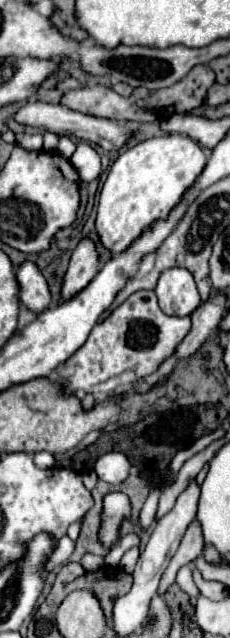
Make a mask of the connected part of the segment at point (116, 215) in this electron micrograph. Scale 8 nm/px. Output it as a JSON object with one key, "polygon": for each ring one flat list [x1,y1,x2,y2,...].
{"polygon":[[186,134,144,140,122,152,100,192,96,232,102,246,112,254,128,250,128,246,152,228,156,220,166,220,170,216,172,208,176,208,194,186,204,166,206,158,200,146]]}

